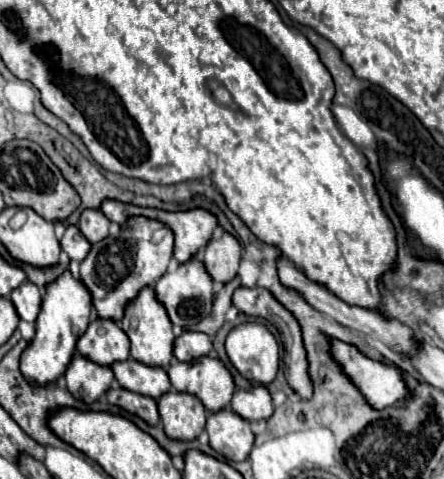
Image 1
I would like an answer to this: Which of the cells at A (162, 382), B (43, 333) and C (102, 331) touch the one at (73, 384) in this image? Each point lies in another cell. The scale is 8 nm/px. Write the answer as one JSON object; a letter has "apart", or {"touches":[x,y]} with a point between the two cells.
{"A":{"touches":[113,374]},"B":{"touches":[68,362]},"C":{"touches":[92,359]}}

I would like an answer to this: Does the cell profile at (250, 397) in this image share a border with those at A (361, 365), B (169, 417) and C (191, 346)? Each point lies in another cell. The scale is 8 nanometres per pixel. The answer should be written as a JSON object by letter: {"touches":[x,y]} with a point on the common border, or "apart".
{"A":"apart","B":"apart","C":"apart"}

